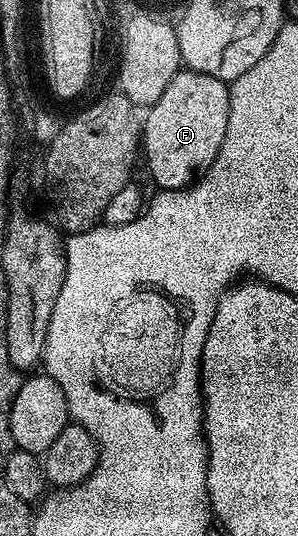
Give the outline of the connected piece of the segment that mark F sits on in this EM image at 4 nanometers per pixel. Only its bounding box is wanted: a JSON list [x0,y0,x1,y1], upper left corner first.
[142,68,230,190]

